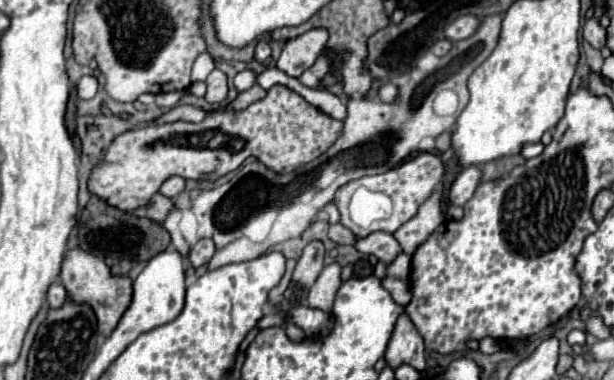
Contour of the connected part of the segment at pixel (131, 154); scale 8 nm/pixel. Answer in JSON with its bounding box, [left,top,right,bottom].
[88,87,342,211]

